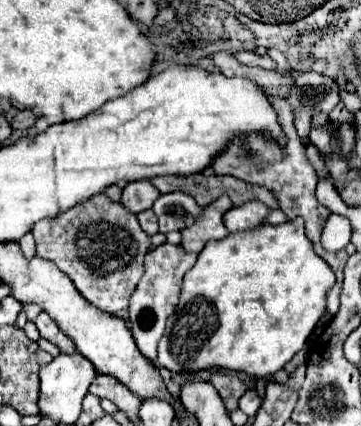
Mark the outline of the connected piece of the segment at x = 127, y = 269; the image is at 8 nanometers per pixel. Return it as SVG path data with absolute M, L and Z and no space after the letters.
M102 193L54 219L34 223L32 235L36 239L36 255L54 261L92 305L106 313L128 309L130 295L144 273L142 259L152 249L150 237L142 231L134 213Z

